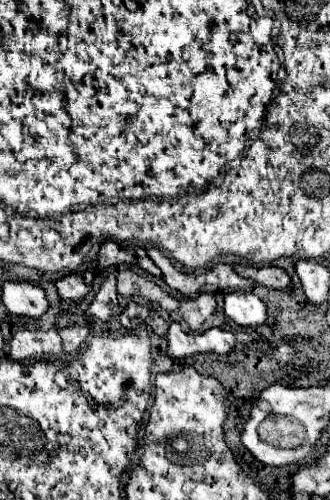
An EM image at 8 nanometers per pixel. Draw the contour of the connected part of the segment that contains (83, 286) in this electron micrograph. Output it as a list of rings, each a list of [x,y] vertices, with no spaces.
[[[90,272],[64,276],[62,280],[56,282],[60,298],[68,298],[68,300],[82,300],[82,298],[86,298],[86,294],[92,288],[92,278],[94,276]]]

